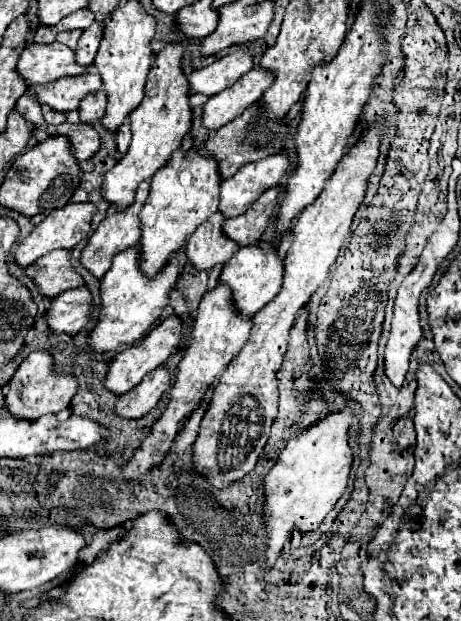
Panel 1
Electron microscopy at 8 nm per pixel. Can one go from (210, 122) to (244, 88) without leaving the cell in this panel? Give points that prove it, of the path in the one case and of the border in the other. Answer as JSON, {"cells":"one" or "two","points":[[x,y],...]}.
{"cells":"one","points":[[226,104]]}

